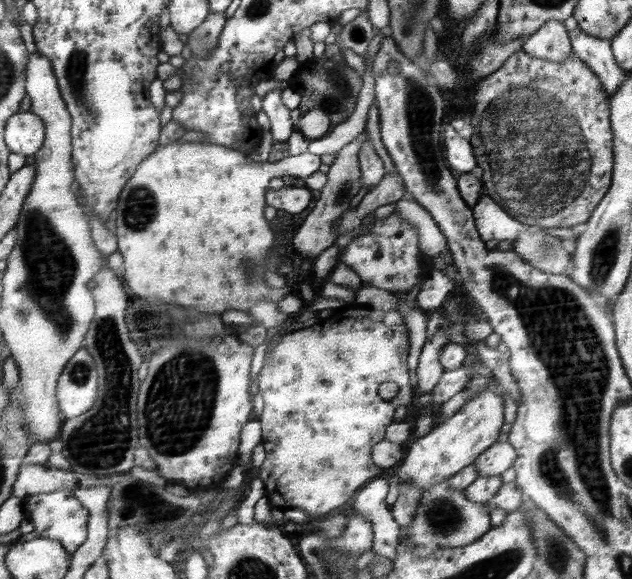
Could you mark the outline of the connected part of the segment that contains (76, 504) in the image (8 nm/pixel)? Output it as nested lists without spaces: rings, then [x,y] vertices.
[[[73,487],[61,488],[52,493],[36,494],[28,498],[26,510],[37,524],[34,534],[62,541],[70,554],[74,554],[89,539],[90,509],[74,494]]]

